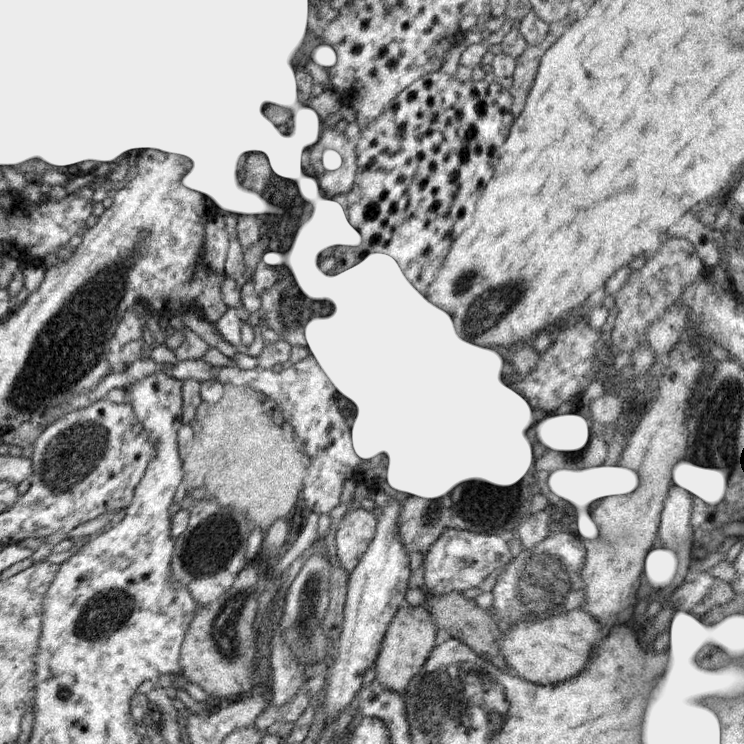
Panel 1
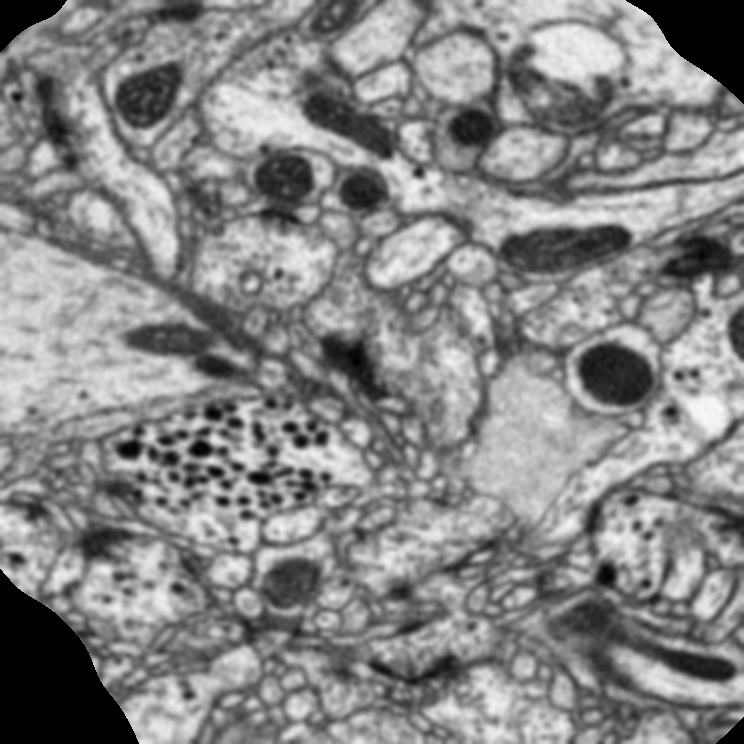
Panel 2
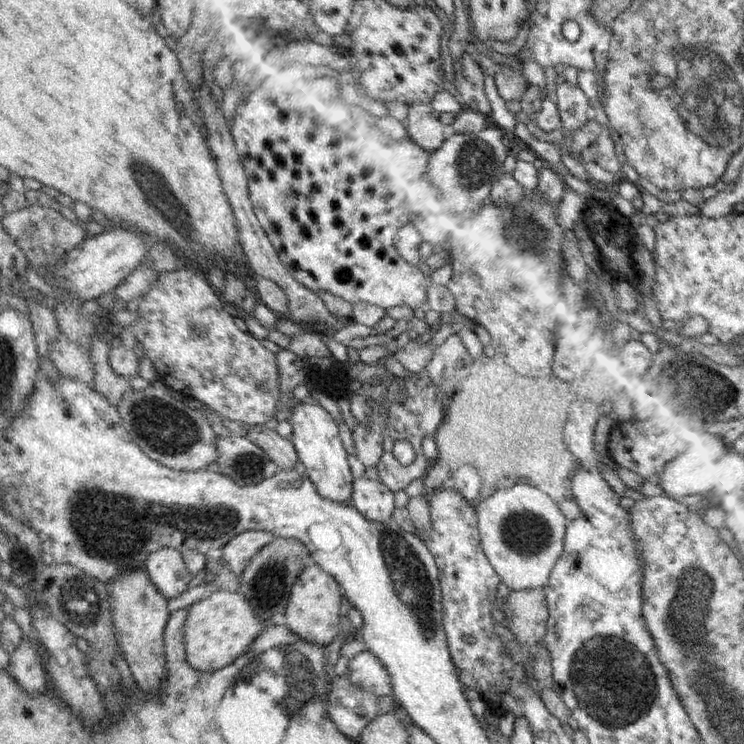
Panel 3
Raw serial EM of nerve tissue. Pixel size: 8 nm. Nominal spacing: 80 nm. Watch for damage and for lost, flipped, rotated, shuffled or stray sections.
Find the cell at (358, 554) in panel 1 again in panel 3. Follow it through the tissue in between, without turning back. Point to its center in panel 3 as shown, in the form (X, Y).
(374, 501)

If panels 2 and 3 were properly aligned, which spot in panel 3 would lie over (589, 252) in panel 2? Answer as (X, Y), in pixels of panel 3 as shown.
(428, 604)

